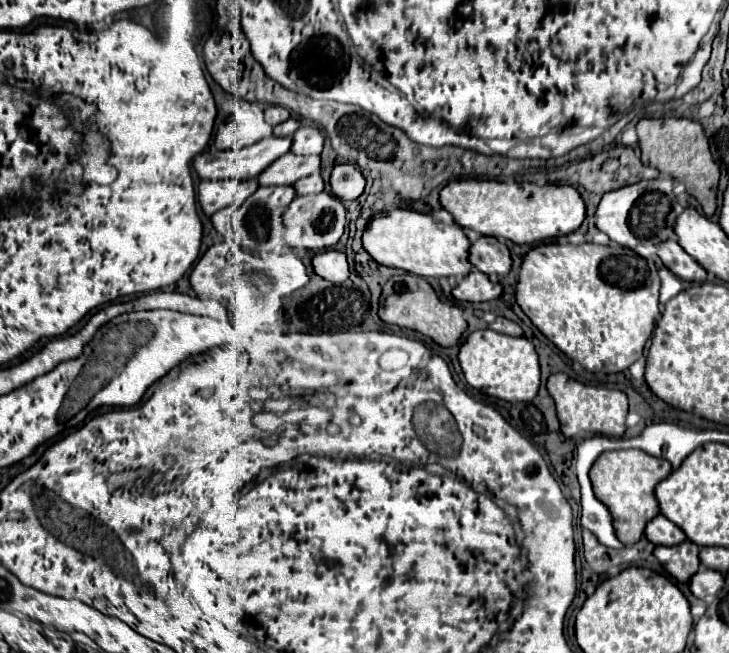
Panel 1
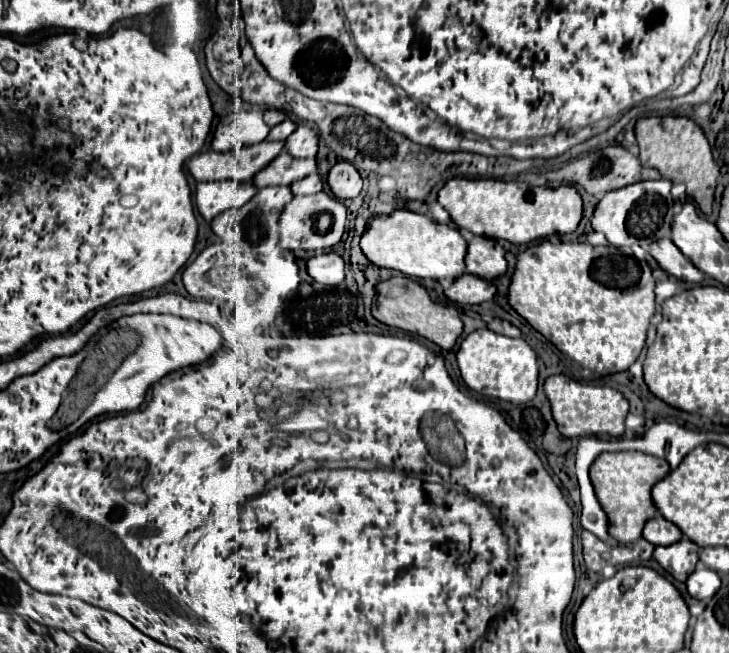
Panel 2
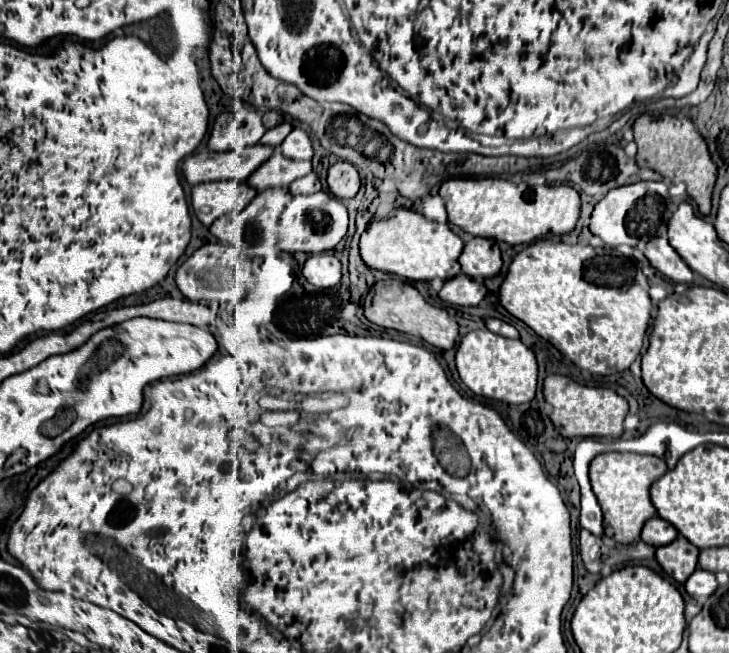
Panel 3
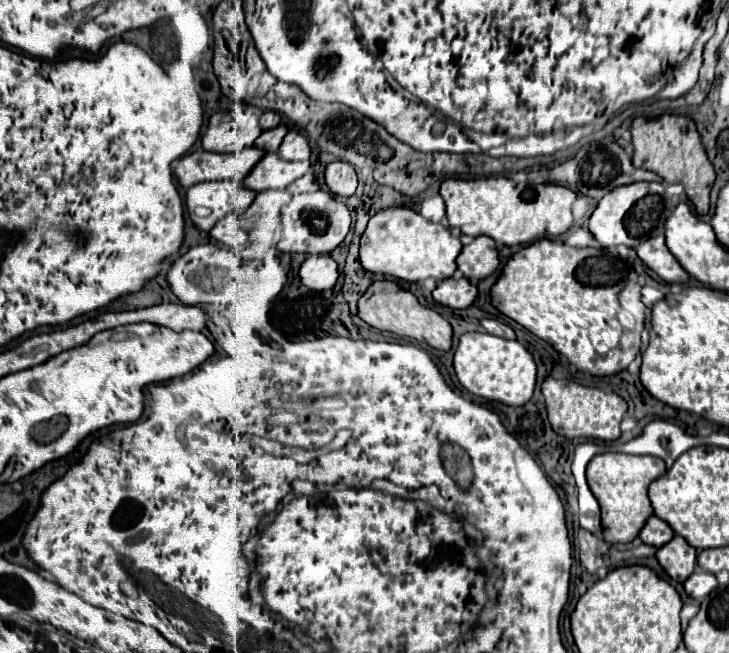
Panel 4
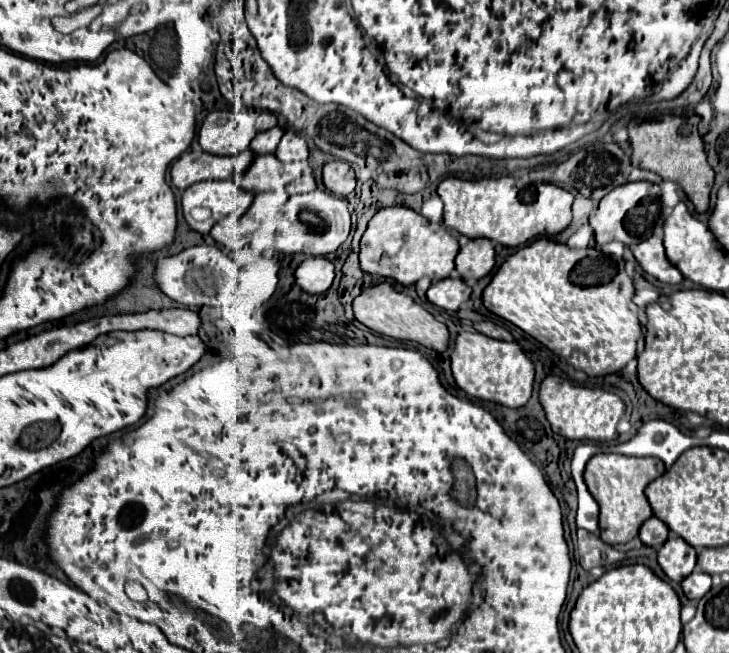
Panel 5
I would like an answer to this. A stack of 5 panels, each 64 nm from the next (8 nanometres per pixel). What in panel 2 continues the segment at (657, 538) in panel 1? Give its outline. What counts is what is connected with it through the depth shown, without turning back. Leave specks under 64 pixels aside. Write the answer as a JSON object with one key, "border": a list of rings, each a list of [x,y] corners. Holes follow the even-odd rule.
{"border":[[[656,514],[652,520],[646,522],[644,538],[654,546],[668,546],[668,544],[676,544],[676,540],[682,540],[682,532],[676,524]]]}

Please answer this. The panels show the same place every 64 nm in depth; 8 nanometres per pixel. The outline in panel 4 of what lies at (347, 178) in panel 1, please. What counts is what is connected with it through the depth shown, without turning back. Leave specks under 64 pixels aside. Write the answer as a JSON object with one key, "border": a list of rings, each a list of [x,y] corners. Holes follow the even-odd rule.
{"border":[[[342,160],[330,162],[326,166],[326,184],[328,184],[330,192],[336,196],[344,196],[344,198],[352,196],[358,186],[354,166],[348,162],[342,162]]]}

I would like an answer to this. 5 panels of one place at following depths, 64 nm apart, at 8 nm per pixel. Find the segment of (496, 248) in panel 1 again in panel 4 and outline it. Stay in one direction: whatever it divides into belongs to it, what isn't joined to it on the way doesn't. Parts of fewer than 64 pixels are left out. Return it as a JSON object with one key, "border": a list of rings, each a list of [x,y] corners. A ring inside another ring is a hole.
{"border":[[[488,236],[474,238],[468,246],[462,248],[456,264],[458,264],[458,270],[472,282],[480,282],[488,278],[490,274],[496,272],[500,264],[496,242]]]}

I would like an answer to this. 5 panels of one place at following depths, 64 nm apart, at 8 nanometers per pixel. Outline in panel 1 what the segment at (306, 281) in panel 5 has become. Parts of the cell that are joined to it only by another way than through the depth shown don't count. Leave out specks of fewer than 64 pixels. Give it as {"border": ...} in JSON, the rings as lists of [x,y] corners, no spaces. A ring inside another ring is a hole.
{"border":[[[326,250],[326,252],[316,254],[312,258],[312,266],[318,276],[322,276],[334,284],[344,282],[350,276],[350,266],[348,266],[346,254],[338,252],[338,250]]]}

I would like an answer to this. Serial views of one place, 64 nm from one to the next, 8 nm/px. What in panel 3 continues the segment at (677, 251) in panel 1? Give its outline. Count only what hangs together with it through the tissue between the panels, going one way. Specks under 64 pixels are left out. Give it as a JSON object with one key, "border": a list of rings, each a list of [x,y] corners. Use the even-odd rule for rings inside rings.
{"border":[[[652,238],[646,244],[644,254],[650,260],[650,264],[672,282],[688,284],[694,280],[694,272],[688,268],[688,264],[684,264],[684,260],[680,260],[680,254],[668,244],[666,238]]]}

